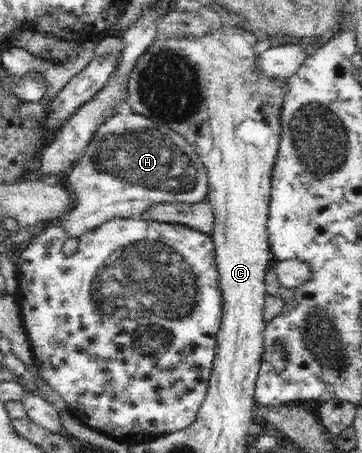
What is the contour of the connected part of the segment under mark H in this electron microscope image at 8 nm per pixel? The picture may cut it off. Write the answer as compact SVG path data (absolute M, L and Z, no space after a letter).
M134 111L113 114L103 122L92 135L82 156L67 176L67 191L74 196L73 209L58 221L67 237L78 238L82 233L91 232L111 220L143 216L157 204L196 204L208 195L208 172L193 145L163 123L151 121Z

